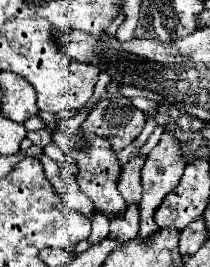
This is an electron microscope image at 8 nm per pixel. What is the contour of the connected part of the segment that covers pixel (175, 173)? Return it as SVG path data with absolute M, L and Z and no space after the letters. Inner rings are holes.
M165 132L165 134L161 136L159 144L151 150L149 158L145 160L145 164L143 164L143 168L141 168L143 200L141 200L141 204L139 204L139 212L141 212L141 226L139 226L139 234L137 234L139 240L145 242L145 240L151 238L155 232L159 232L159 226L155 224L153 214L155 214L155 210L161 206L163 198L179 184L179 178L181 178L183 170L185 170L185 160L181 158L181 144L179 144L179 140L177 140L173 134L167 134L167 132Z

